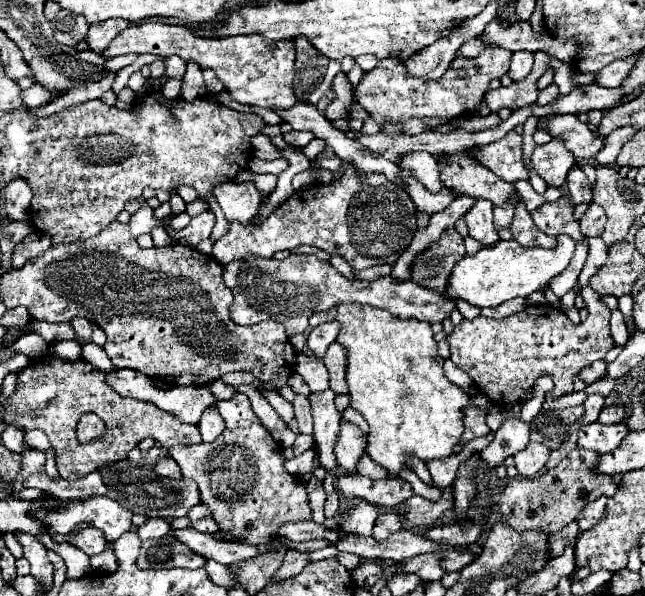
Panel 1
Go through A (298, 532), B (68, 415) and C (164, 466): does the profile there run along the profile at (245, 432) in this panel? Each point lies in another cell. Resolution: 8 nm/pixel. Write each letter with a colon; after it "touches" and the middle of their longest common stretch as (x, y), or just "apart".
A: touches (288, 523)
B: touches (184, 444)
C: touches (177, 464)

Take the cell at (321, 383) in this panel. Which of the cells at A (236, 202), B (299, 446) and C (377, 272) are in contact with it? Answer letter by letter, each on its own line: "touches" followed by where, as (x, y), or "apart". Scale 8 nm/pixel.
A: apart
B: apart
C: apart

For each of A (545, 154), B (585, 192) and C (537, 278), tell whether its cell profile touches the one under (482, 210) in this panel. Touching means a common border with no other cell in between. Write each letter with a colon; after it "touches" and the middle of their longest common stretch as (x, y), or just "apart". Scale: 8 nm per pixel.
A: apart
B: apart
C: touches (492, 245)

